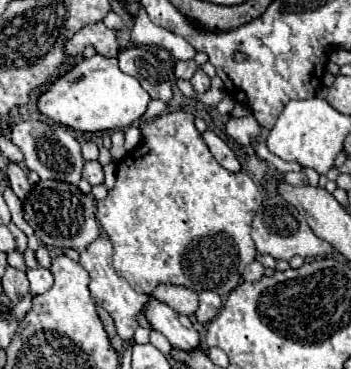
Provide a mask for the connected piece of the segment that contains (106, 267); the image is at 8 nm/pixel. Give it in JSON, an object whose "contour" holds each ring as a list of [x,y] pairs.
{"contour":[[[99,236],[95,242],[91,242],[85,250],[79,250],[79,264],[89,272],[91,276],[91,282],[89,282],[89,290],[91,290],[91,298],[95,300],[97,306],[105,308],[111,318],[115,320],[115,328],[119,332],[119,336],[125,340],[125,342],[131,342],[133,340],[133,332],[135,328],[139,326],[135,316],[143,310],[143,304],[147,302],[147,296],[145,294],[139,294],[135,292],[129,282],[125,282],[125,278],[117,276],[115,270],[113,270],[113,264],[111,264],[111,256],[113,256],[113,246],[109,242],[107,236]]]}

